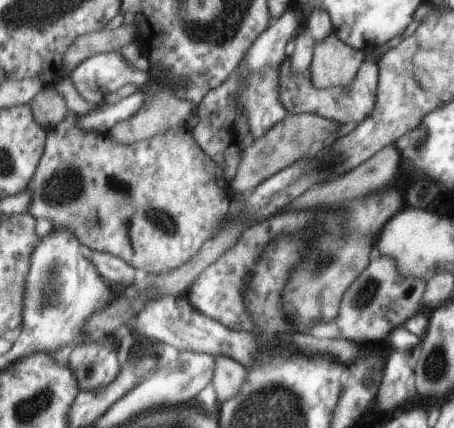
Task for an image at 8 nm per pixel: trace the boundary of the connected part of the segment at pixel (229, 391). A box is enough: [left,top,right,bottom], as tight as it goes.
[213,355,248,401]

